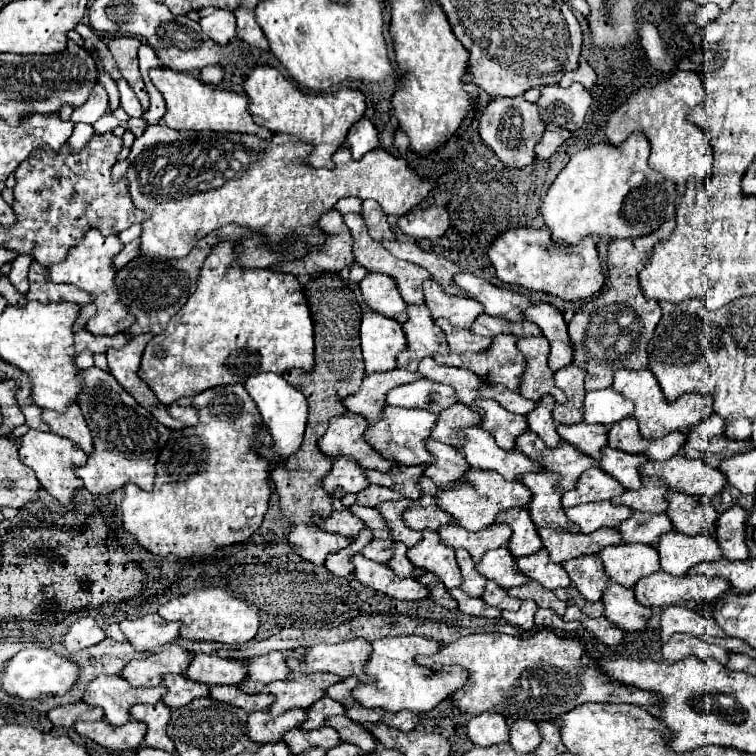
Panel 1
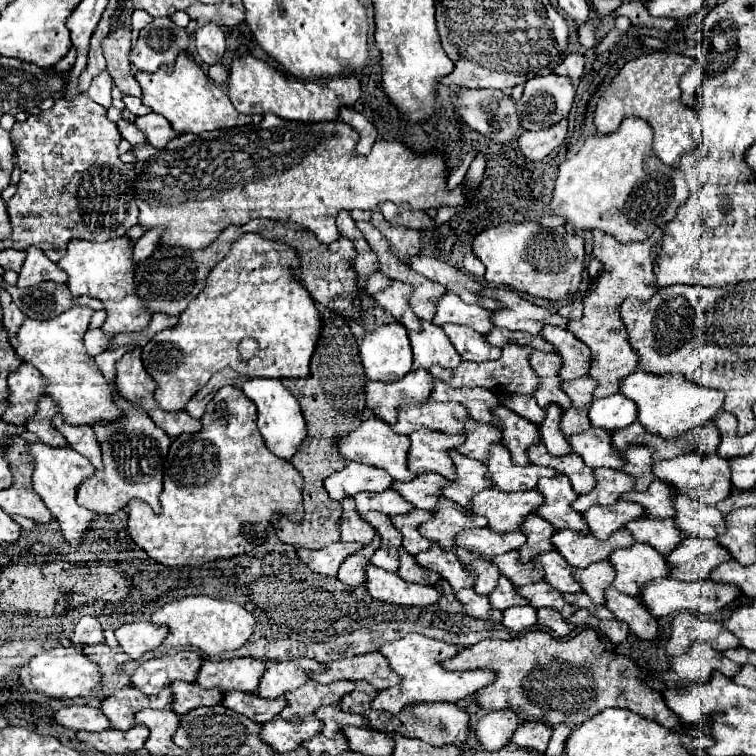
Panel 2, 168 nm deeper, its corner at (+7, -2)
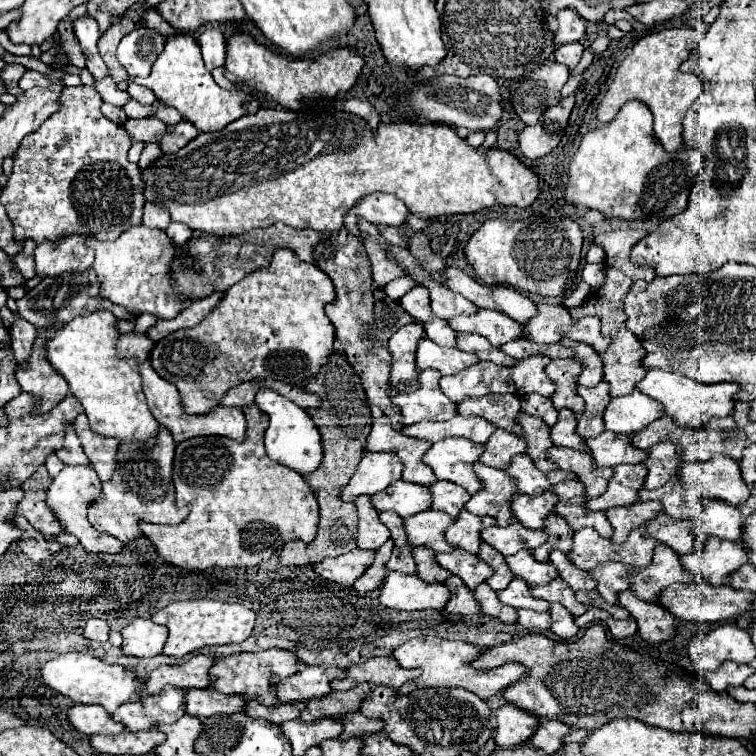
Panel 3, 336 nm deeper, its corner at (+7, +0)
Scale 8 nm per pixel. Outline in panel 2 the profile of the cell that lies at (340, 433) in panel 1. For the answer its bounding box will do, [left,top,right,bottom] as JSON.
[337,418,413,480]

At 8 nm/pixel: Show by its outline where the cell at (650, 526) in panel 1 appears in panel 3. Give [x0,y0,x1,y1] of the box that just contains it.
[645,514,695,554]

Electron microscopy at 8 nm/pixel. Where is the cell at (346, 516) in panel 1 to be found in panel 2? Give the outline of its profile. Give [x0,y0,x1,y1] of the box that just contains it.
[339,498,375,544]

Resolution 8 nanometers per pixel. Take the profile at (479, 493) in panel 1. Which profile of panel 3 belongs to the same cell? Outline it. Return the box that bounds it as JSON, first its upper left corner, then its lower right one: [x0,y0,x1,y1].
[511,492,559,528]

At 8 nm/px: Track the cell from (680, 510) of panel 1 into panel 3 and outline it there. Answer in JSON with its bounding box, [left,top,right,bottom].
[693,500,743,540]

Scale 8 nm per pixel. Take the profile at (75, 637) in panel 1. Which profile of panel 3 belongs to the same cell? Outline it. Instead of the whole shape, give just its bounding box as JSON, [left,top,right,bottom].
[83,618,109,642]

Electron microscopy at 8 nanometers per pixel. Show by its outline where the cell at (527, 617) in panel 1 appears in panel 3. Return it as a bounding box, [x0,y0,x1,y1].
[519,610,549,630]

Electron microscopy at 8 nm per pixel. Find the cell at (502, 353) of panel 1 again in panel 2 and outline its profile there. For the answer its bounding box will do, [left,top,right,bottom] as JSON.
[429,344,539,394]

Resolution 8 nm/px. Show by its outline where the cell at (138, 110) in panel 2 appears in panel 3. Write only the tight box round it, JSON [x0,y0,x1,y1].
[127,82,155,104]

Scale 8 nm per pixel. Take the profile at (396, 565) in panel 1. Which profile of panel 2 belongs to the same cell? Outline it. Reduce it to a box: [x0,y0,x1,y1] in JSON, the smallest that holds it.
[397,548,441,584]

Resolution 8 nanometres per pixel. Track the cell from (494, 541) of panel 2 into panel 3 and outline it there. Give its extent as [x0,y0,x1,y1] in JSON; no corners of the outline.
[481,522,545,556]

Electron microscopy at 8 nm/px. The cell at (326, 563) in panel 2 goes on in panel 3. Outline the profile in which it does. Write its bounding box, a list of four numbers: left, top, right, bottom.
[313,548,375,586]

